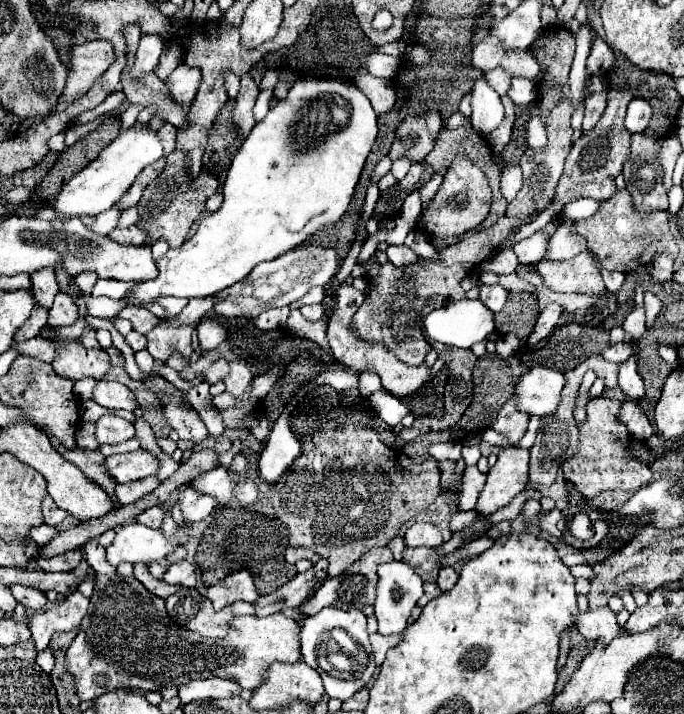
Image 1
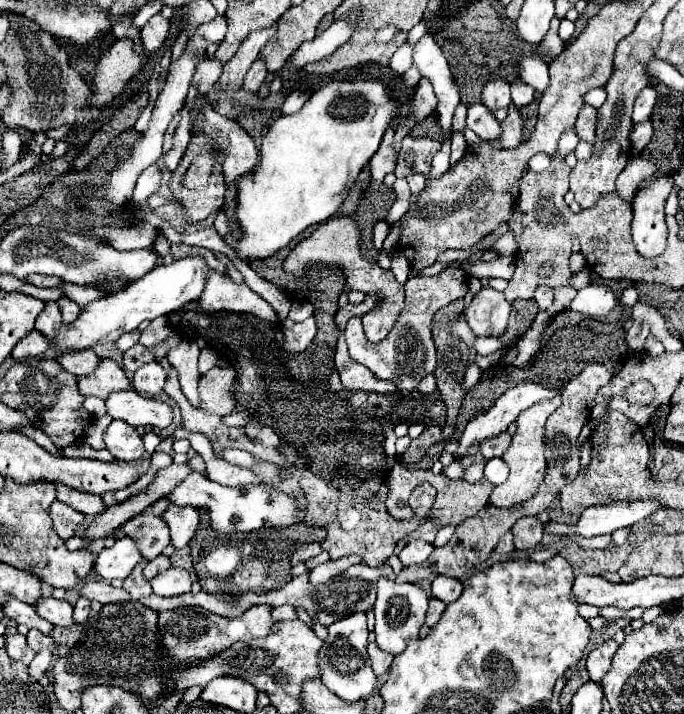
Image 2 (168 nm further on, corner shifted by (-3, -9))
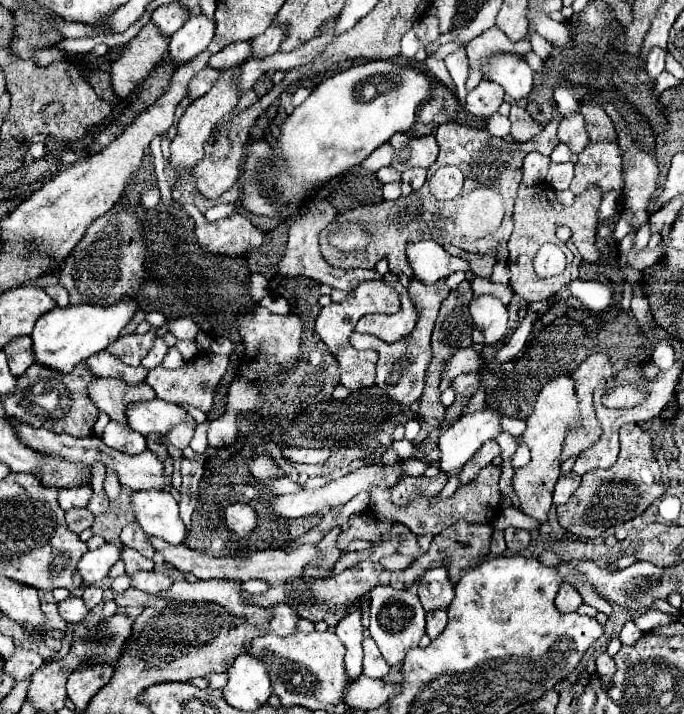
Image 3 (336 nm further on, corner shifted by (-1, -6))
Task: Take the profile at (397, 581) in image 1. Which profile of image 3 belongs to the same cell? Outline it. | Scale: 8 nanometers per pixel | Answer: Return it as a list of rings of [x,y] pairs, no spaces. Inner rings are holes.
[[[375,585],[371,589],[371,639],[377,643],[383,659],[393,667],[399,665],[405,657],[405,651],[419,645],[421,635],[425,633],[425,611],[419,603],[419,597],[409,589],[393,589],[391,585]]]

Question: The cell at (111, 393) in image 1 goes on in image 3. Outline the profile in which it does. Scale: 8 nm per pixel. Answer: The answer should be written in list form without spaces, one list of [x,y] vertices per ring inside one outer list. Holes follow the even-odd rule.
[[[151,399],[147,403],[131,403],[127,405],[125,417],[129,427],[139,431],[145,437],[165,435],[181,421],[187,421],[187,423],[193,421],[183,407],[161,399]]]

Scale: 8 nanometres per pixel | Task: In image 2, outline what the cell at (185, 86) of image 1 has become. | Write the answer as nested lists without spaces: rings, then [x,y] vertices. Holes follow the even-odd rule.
[[[201,60],[197,70],[195,70],[195,76],[193,76],[193,86],[197,86],[197,90],[201,94],[207,94],[207,90],[211,90],[215,86],[215,82],[219,80],[223,72],[223,62],[219,60]]]

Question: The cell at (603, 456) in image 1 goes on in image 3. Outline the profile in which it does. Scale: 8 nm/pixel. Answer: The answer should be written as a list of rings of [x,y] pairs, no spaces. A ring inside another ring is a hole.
[[[627,423],[619,429],[621,451],[613,467],[607,471],[589,471],[583,475],[579,489],[565,505],[557,505],[559,523],[579,537],[601,537],[609,527],[629,521],[641,515],[655,499],[665,495],[659,465],[651,453],[651,437],[635,423]]]

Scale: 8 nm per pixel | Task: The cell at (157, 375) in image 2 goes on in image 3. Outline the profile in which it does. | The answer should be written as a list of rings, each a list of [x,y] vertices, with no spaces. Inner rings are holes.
[[[157,337],[157,339],[155,339],[153,349],[151,349],[151,351],[149,351],[149,355],[141,361],[141,365],[143,365],[147,371],[149,371],[149,369],[155,369],[157,365],[161,365],[161,361],[163,361],[165,353],[167,353],[167,345],[163,343],[163,337]]]

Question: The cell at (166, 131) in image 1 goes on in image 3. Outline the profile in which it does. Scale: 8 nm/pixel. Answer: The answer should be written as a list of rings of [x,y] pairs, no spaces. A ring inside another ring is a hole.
[[[205,67],[203,71],[199,71],[199,75],[195,75],[195,77],[191,79],[191,83],[189,83],[187,97],[189,97],[189,99],[197,99],[197,97],[201,97],[203,93],[207,93],[207,91],[213,87],[213,83],[217,81],[219,75],[221,75],[221,71],[213,71],[213,69],[209,69],[209,67]]]

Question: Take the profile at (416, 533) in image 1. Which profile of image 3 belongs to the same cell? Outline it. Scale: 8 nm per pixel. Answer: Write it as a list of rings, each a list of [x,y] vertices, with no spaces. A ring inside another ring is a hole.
[[[395,553],[395,555],[383,557],[379,563],[381,563],[387,571],[401,571],[401,569],[407,569],[407,567],[413,563],[413,557],[407,557],[407,555]]]

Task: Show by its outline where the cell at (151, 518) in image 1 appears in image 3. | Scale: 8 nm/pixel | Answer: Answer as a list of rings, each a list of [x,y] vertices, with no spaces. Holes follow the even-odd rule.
[[[131,521],[123,531],[121,531],[121,543],[125,547],[131,547],[135,551],[139,551],[141,555],[145,557],[153,557],[155,549],[151,547],[151,541],[149,541],[149,535],[135,523]]]

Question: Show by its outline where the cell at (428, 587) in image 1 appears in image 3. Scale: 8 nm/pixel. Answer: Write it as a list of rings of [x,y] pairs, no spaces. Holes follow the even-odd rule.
[[[439,609],[439,611],[429,611],[427,613],[427,635],[431,637],[431,639],[435,639],[441,631],[443,631],[443,627],[447,625],[447,611],[445,609]]]

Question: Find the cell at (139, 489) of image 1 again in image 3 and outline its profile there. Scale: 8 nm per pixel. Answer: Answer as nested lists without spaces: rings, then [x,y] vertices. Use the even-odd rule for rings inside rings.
[[[93,493],[87,509],[93,513],[93,515],[99,515],[99,513],[105,513],[107,511],[107,505],[109,505],[109,497],[105,493]]]

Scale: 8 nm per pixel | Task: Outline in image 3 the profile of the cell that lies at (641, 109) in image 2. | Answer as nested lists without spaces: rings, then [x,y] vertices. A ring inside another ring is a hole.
[[[653,49],[645,61],[645,71],[649,75],[649,81],[655,83],[657,77],[665,71],[665,53],[667,51],[661,51],[661,49]]]

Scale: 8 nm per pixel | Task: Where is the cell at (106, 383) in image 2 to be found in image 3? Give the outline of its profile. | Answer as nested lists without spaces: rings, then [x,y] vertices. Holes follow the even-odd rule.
[[[99,377],[91,383],[89,397],[113,421],[127,425],[123,409],[135,401],[149,401],[155,397],[155,393],[145,381],[137,383],[137,385],[129,385],[129,383],[123,383],[121,379],[115,379],[115,377],[109,377],[109,379]]]

